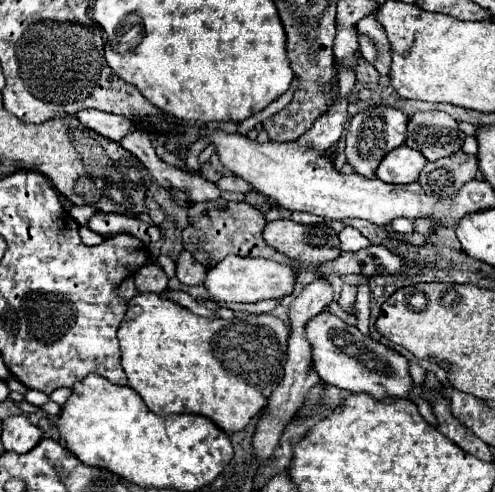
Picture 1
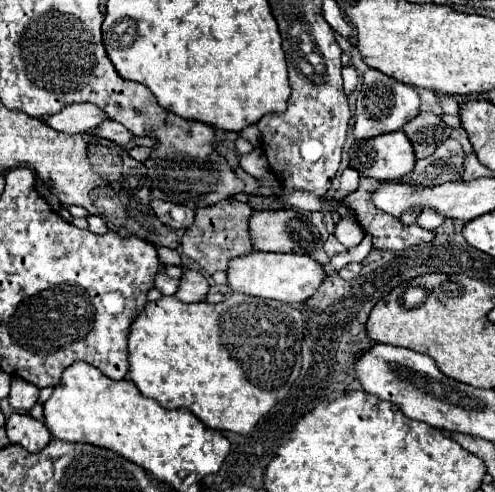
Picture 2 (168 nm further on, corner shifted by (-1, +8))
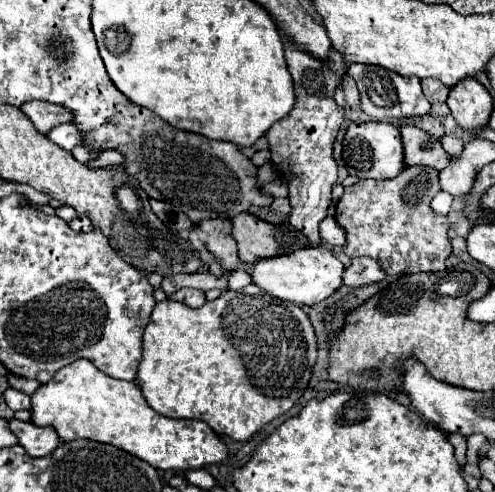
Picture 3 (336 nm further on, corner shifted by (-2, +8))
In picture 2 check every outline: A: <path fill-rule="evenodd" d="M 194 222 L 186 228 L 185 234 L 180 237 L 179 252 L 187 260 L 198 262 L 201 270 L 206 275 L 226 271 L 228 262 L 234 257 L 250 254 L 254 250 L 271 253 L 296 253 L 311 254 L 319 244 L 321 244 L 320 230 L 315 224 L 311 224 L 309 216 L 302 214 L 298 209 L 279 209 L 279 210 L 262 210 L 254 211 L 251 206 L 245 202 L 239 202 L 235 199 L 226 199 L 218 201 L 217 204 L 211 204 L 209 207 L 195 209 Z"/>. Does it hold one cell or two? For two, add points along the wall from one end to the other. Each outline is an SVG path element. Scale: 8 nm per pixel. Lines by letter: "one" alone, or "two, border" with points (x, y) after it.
A: two, border (254, 211), (248, 219), (249, 237), (254, 248)

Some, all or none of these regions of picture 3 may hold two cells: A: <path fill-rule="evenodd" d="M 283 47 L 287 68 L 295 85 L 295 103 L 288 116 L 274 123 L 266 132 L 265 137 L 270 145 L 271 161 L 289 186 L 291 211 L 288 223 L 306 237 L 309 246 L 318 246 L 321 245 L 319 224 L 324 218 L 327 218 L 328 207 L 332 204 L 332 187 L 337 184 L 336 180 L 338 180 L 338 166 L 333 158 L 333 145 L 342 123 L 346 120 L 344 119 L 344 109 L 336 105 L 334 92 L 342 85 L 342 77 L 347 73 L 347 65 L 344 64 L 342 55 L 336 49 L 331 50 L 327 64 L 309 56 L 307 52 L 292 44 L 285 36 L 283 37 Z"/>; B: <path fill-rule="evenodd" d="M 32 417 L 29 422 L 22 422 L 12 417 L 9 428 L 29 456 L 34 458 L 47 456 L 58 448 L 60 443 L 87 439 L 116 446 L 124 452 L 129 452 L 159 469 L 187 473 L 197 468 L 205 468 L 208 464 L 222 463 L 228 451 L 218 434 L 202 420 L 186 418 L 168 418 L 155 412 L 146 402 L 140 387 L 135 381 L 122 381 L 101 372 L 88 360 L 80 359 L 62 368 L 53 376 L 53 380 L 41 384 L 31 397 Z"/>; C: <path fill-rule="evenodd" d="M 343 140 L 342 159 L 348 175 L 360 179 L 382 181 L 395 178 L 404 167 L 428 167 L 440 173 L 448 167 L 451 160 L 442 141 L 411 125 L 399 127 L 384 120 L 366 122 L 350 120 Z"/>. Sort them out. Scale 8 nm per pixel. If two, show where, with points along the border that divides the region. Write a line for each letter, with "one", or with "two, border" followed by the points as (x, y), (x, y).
A: one
B: two, border (29, 421), (40, 426), (51, 426), (61, 442)
C: two, border (399, 127), (403, 163), (405, 166)

